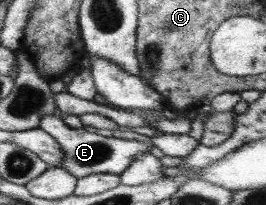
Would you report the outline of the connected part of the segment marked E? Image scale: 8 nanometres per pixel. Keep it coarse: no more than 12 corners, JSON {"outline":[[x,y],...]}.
{"outline":[[55,114],[38,127],[64,152],[59,167],[78,179],[119,175],[143,142],[67,126]]}

